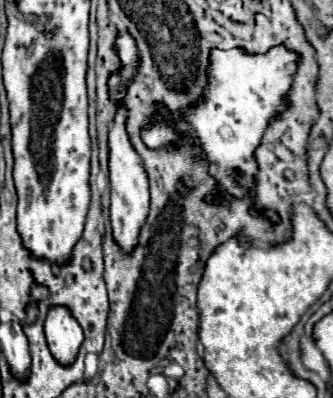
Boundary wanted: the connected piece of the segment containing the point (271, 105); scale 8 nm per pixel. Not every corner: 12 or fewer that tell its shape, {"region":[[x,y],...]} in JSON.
{"region":[[212,48],[200,100],[140,130],[204,152],[228,206],[256,184],[254,150],[284,110],[298,54]]}

